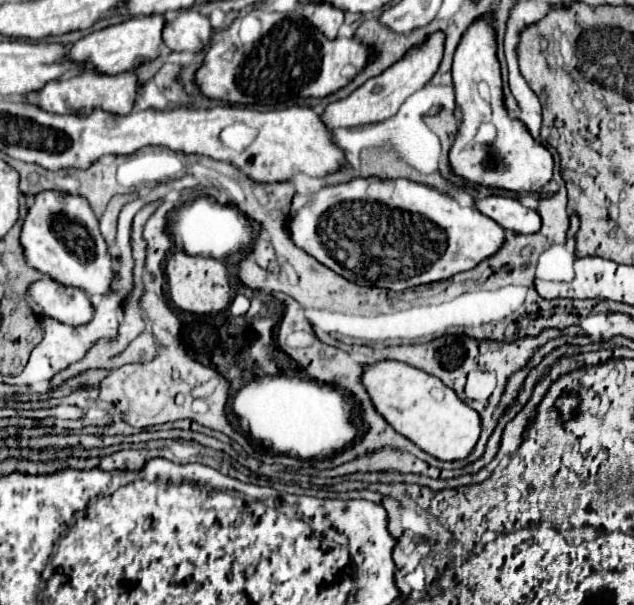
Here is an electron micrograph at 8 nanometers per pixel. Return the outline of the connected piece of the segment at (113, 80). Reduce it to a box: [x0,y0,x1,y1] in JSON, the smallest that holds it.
[26,67,136,115]

